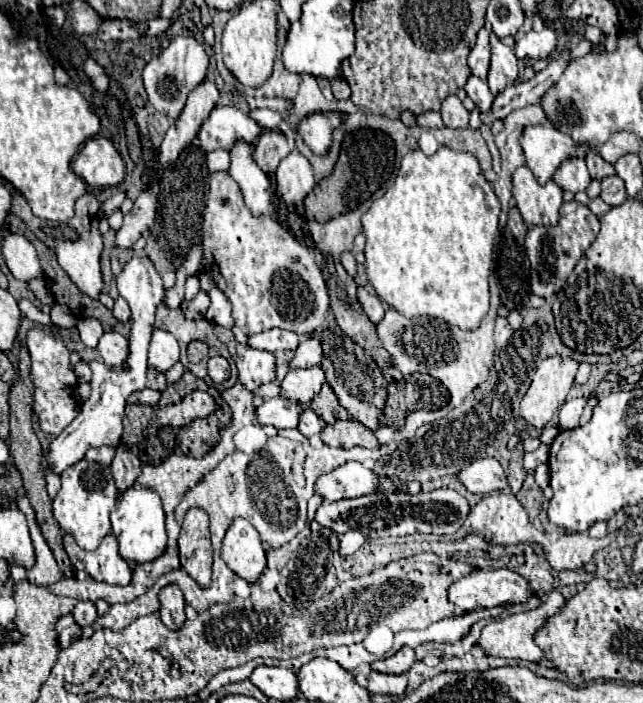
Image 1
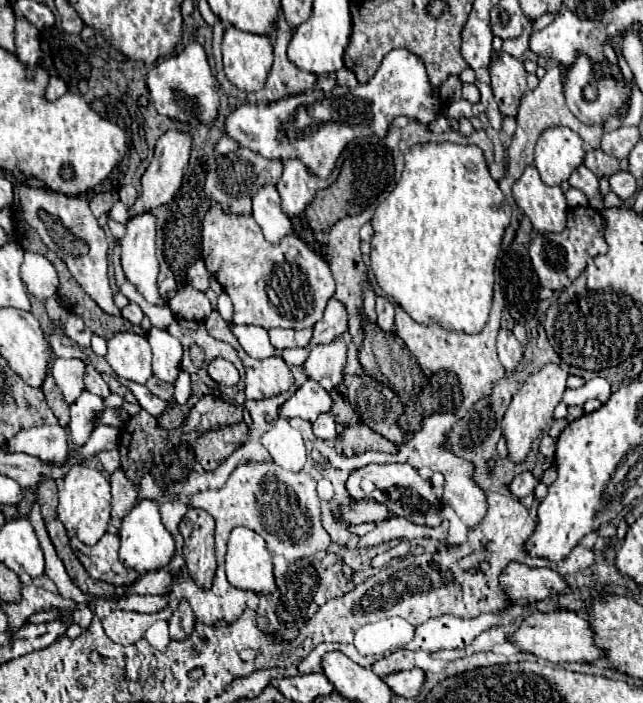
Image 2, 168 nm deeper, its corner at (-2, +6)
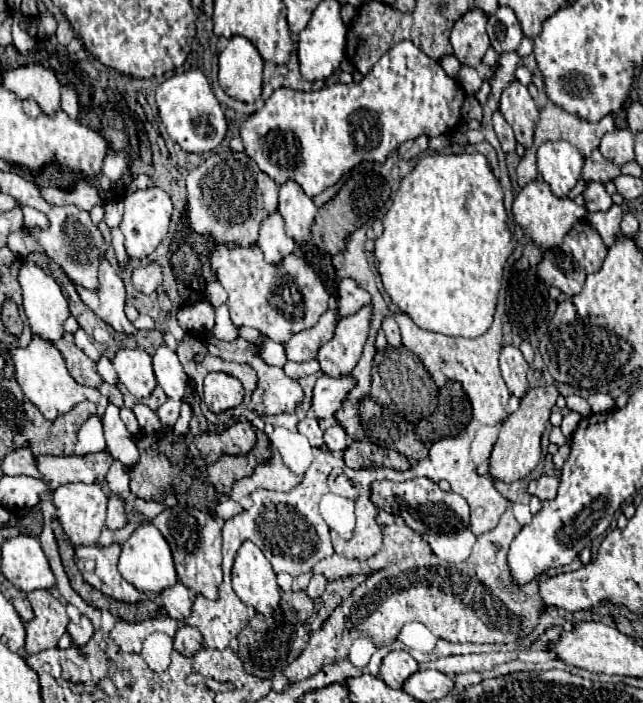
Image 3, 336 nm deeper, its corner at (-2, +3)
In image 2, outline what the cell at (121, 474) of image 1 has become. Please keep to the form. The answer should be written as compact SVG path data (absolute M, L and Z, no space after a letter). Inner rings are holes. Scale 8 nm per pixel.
M117 470L111 474L111 520L121 520L137 502L137 488L133 482L123 474L123 470Z

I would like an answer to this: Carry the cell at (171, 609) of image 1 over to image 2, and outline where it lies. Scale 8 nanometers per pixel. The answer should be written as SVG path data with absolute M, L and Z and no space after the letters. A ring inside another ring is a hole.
M189 602L179 604L179 608L173 612L173 618L169 620L169 630L171 630L171 640L185 640L195 628L195 616L189 606Z

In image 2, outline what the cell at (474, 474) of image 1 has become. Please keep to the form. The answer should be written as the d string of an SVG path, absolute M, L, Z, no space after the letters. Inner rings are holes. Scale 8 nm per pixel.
M523 472L523 474L519 474L519 476L513 478L513 482L511 482L511 492L513 492L513 496L517 496L517 498L525 498L525 496L533 494L537 482L539 482L539 480L537 480L531 472Z

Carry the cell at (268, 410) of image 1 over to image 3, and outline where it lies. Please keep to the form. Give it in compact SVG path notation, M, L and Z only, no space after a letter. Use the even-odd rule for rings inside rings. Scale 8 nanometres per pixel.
M321 375L313 389L313 401L311 401L313 417L317 417L317 419L333 417L351 389L353 389L351 375L345 375L343 379L333 379L333 377Z

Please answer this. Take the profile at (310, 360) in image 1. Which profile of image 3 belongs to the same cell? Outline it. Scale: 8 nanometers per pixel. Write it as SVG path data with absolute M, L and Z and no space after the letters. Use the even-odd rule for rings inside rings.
M353 279L339 281L339 297L337 297L337 305L335 305L339 319L349 317L351 313L357 313L359 309L363 309L363 305L369 305L369 301L371 301L369 293L363 291Z

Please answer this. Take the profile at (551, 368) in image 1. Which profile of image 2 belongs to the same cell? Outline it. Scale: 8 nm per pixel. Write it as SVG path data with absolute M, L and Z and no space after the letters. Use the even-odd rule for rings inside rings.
M547 364L543 370L531 374L527 378L527 382L521 386L521 390L513 396L503 420L501 420L501 432L503 438L507 440L507 450L509 450L509 458L515 464L521 464L527 460L529 452L531 452L531 444L533 440L553 422L553 410L555 406L561 402L561 396L565 392L565 380L567 380L567 372L557 366L557 364Z

